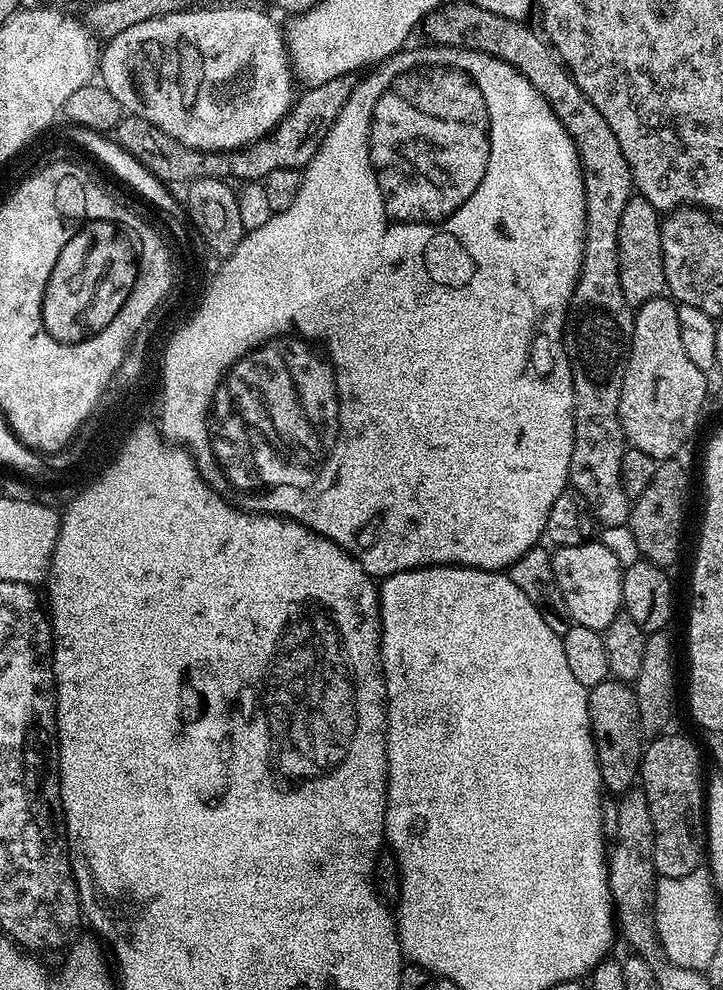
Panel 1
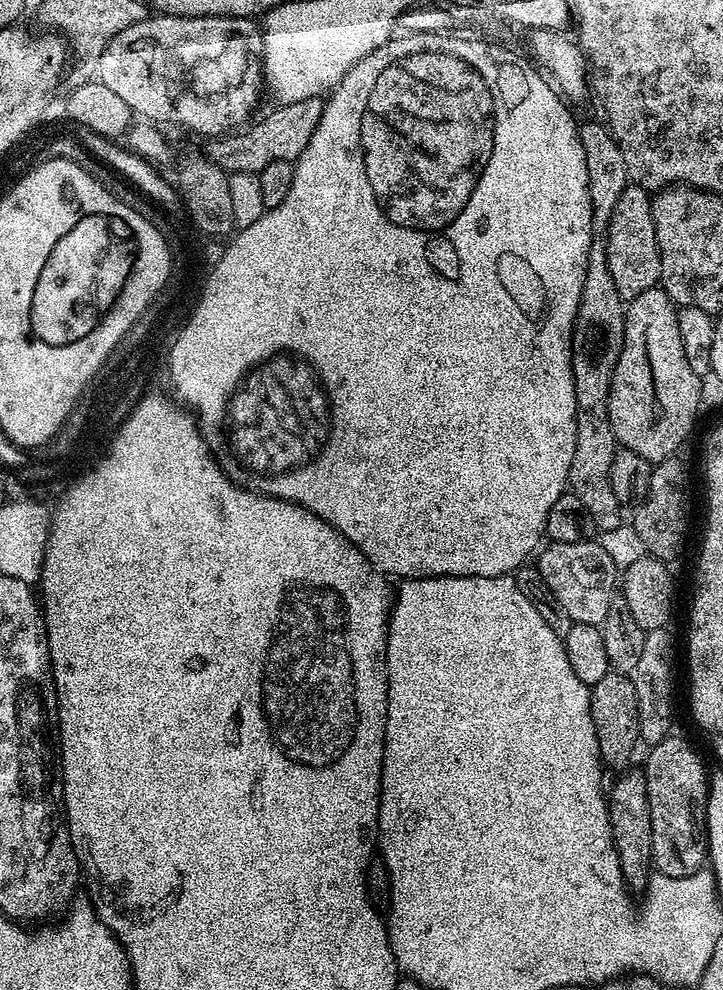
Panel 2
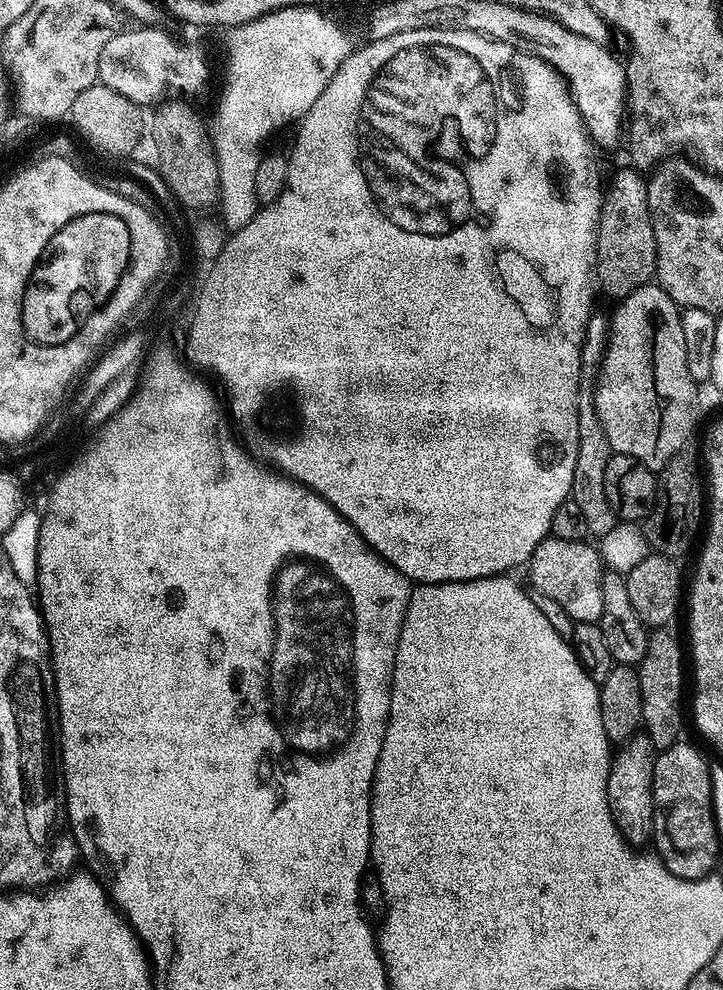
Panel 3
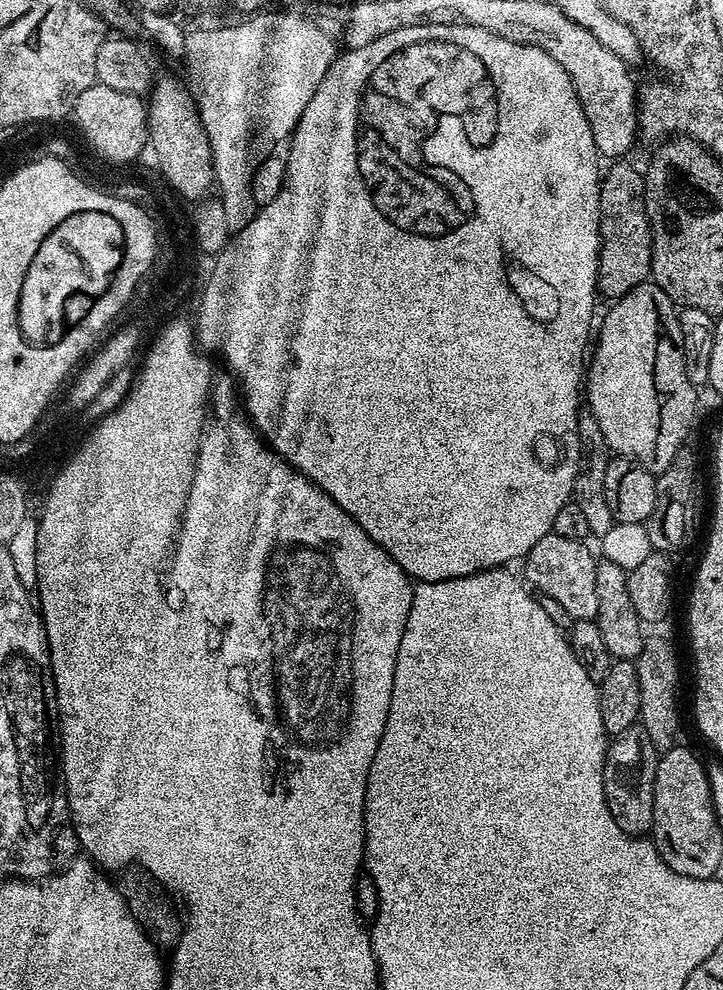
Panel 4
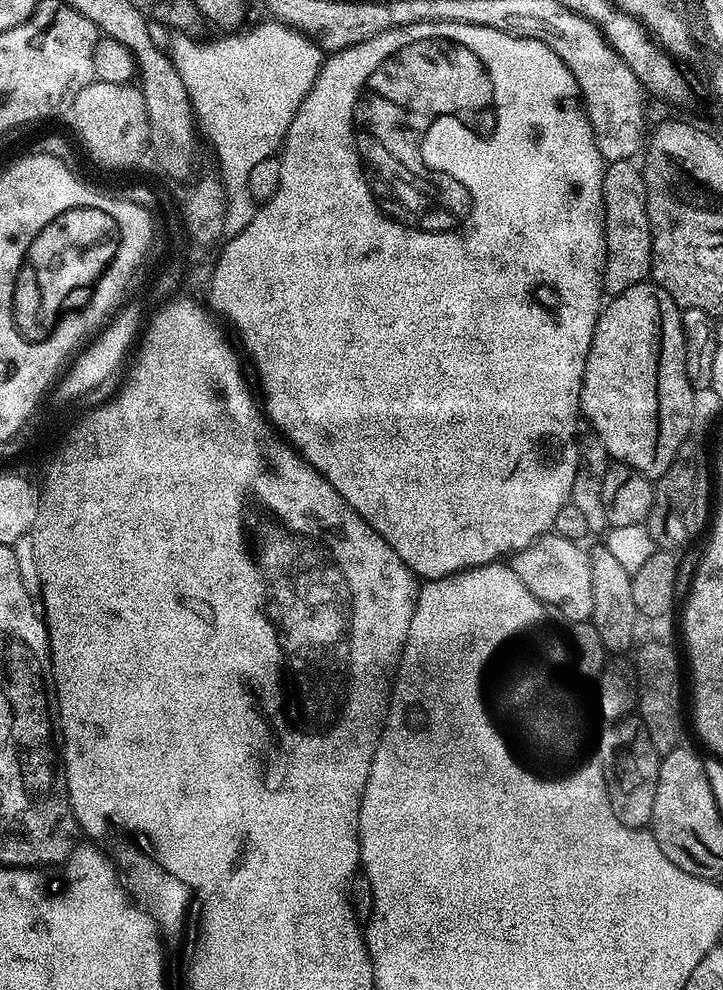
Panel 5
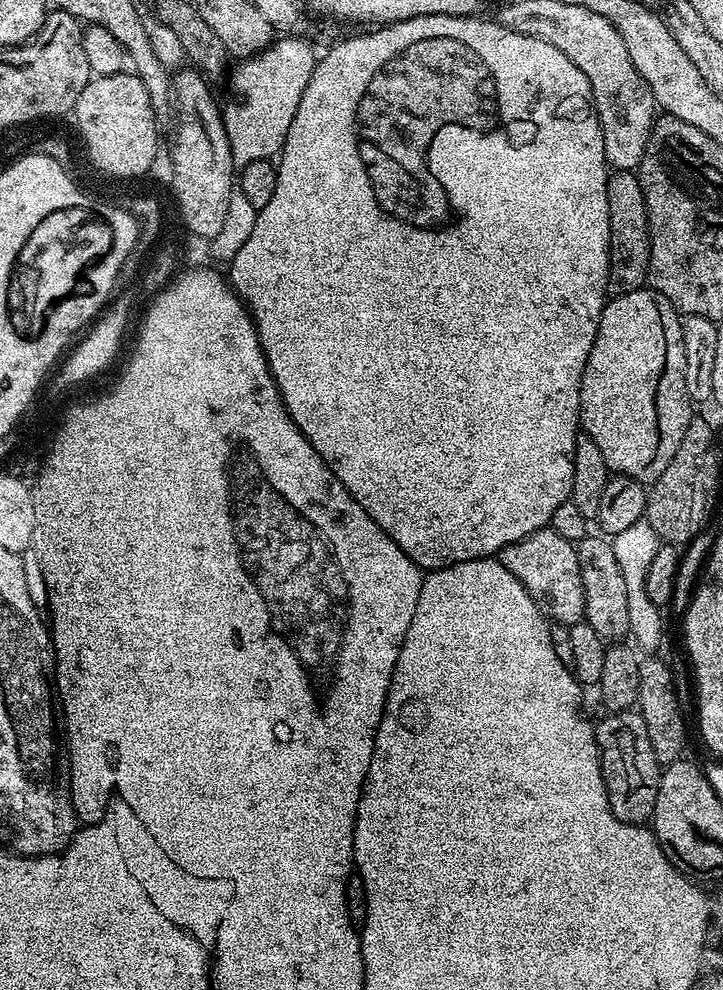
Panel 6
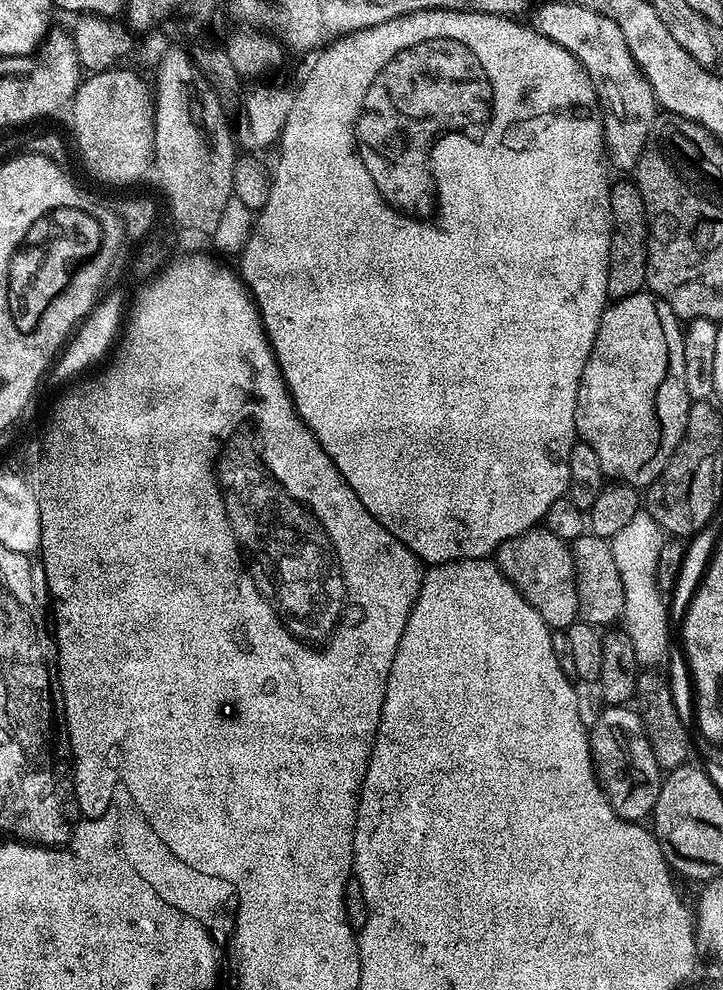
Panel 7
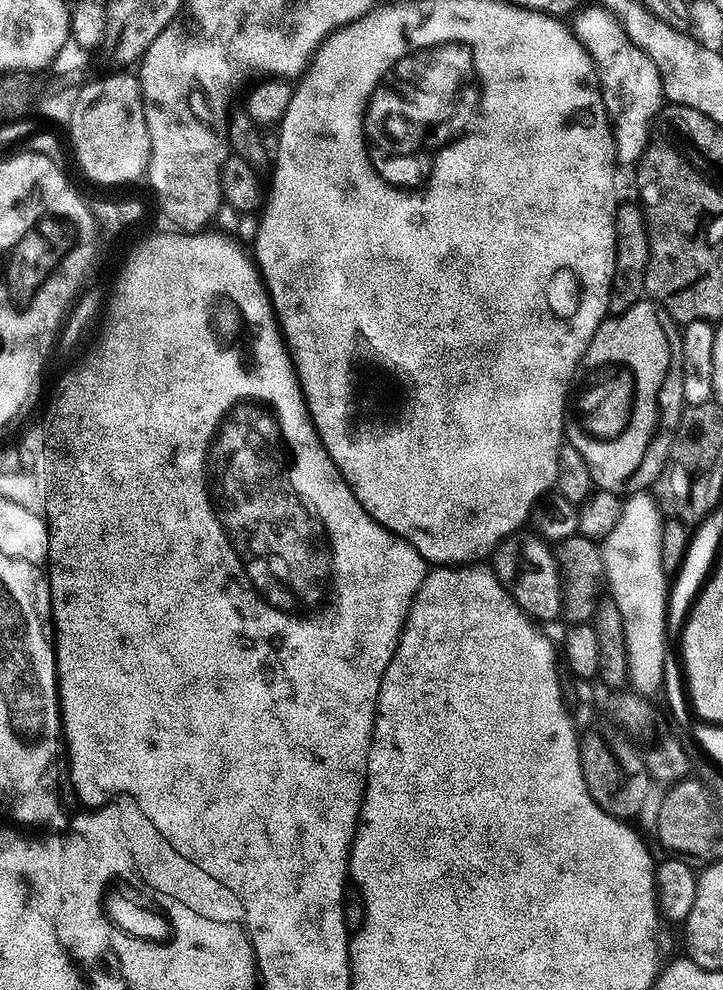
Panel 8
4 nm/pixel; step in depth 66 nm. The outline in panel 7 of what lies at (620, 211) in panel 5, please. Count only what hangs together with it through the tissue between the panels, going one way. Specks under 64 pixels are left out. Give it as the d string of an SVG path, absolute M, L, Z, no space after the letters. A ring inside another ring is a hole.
M628 178L609 187L612 233L608 255L608 294L613 301L632 296L645 287L648 279L648 219L638 186Z

